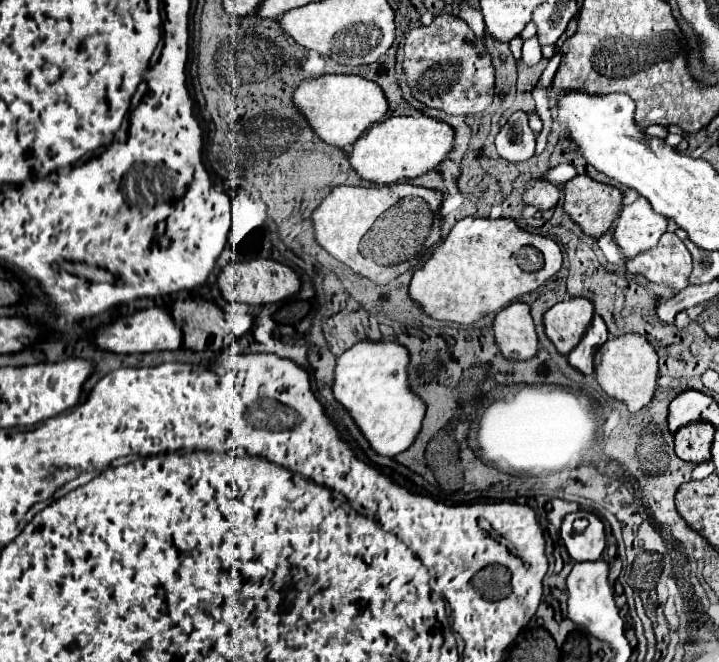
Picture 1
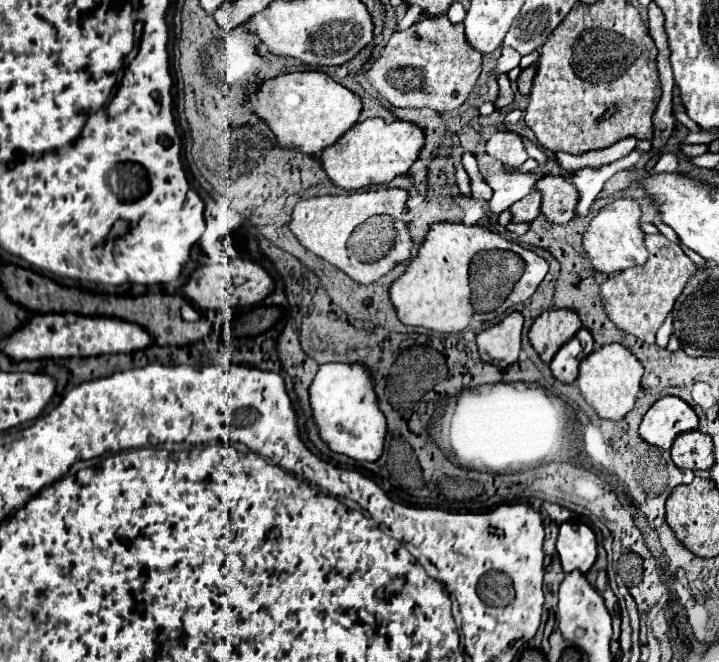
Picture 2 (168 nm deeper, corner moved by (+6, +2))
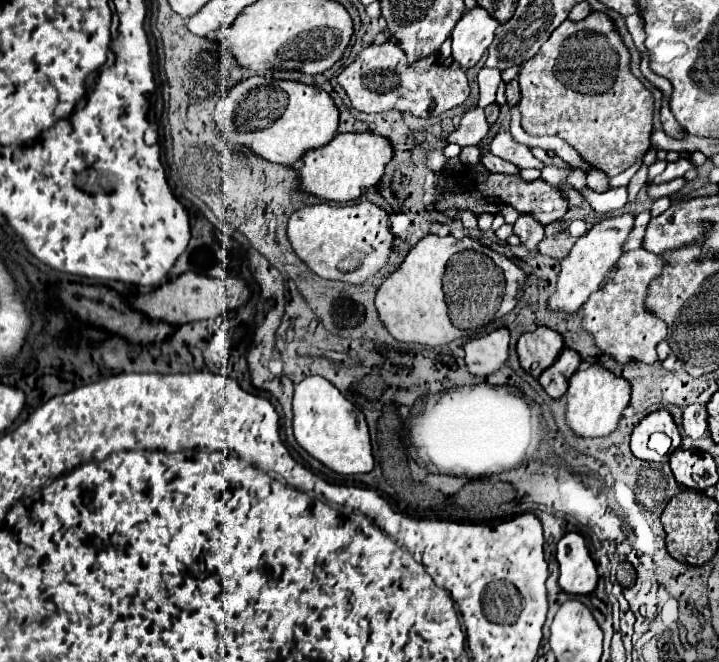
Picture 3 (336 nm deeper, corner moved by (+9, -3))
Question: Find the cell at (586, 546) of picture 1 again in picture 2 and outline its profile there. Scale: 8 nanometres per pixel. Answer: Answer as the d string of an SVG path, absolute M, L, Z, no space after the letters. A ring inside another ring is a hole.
M565 521L559 529L557 551L565 573L581 571L587 573L597 559L595 533L577 521Z

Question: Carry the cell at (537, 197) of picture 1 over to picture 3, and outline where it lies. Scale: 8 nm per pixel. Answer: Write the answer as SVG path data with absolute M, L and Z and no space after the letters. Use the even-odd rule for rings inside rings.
M518 216L518 220L514 222L514 234L522 240L522 244L528 250L536 250L538 242L544 236L544 228L542 224L538 224L538 220L534 220L532 216Z

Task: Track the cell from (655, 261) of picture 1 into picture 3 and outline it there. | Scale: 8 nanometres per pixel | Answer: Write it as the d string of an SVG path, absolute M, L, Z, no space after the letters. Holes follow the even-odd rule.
M644 248L630 250L618 262L616 274L606 284L602 284L598 292L594 292L582 306L582 326L594 336L596 346L602 352L614 356L618 362L634 358L652 364L654 360L658 360L656 344L666 338L666 322L658 320L658 316L654 316L652 312L646 312L644 298L650 280L654 280L654 276L660 276L662 268L666 268L666 260L660 254L648 252Z

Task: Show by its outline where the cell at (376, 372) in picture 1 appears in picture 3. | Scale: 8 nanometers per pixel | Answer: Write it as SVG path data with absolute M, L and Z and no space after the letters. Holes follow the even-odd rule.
M322 376L304 378L294 392L294 436L298 444L338 474L364 474L374 468L366 418Z

